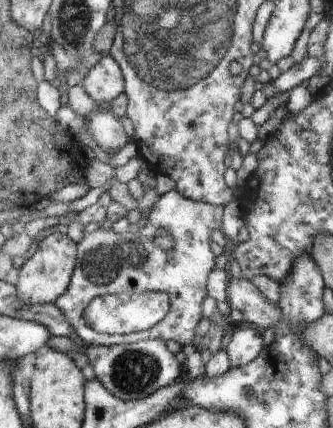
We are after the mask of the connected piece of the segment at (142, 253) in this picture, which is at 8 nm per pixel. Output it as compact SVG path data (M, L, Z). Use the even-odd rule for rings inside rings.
M171 190L160 196L152 208L147 224L136 232L116 233L113 229L98 229L92 233L84 233L82 241L77 243L77 256L74 271L70 280L70 285L67 287L66 293L63 293L53 303L61 314L71 323L73 331L76 332L80 339L83 339L84 344L96 344L103 346L111 346L114 344L133 344L140 340L164 340L168 339L184 345L193 345L196 337L196 325L203 317L200 305L207 295L207 277L216 265L216 257L210 250L210 234L216 229L222 230L223 224L222 206L209 204L206 202L197 202L186 196L180 195L175 190ZM158 228L166 228L174 238L174 247L168 251L160 249L154 242L153 237ZM144 292L164 292L168 294L170 309L166 317L151 327L141 332L134 332L127 335L105 335L94 331L88 327L83 320L82 312L84 307L95 297L112 294L118 295L121 293L139 294Z

